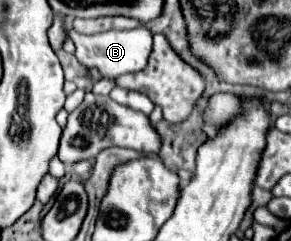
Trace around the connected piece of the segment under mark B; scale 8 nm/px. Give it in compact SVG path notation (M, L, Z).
M138 26L134 30L108 30L92 36L78 34L76 30L70 30L70 36L76 44L74 56L86 70L98 70L102 76L116 80L122 74L138 72L146 66L148 56L150 56L150 46L152 46L152 32L146 30L144 26Z

